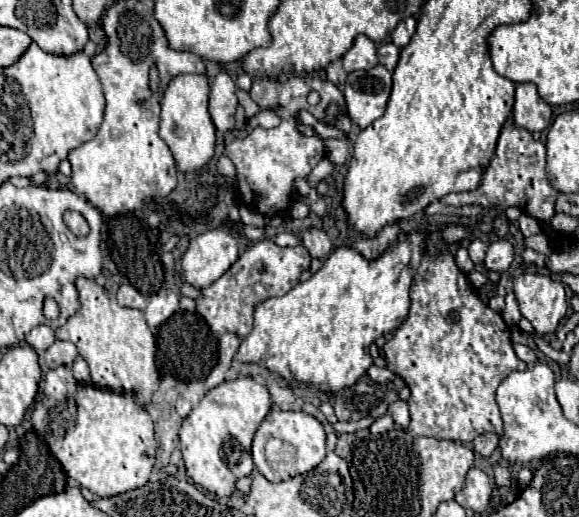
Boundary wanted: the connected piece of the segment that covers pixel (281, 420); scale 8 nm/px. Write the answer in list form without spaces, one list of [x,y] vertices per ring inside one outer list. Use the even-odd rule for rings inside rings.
[[[270,411],[258,427],[252,441],[252,457],[256,469],[272,483],[286,481],[320,465],[326,457],[326,433],[322,423],[304,411]]]

